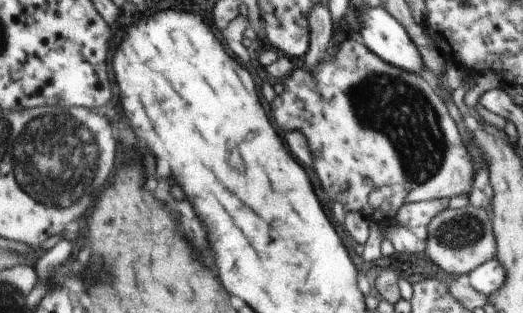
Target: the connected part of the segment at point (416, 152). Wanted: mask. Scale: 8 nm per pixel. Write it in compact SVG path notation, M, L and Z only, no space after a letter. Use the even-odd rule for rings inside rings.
M350 35L348 39L345 39L341 45L338 46L337 53L332 58L328 58L323 61L319 67L315 69L307 69L307 67L301 67L295 69L292 75L289 75L285 81L282 82L285 86L284 92L275 99L273 103L273 117L275 121L279 123L279 127L283 131L301 131L305 133L307 141L309 141L309 149L313 153L313 165L315 165L315 171L317 175L321 177L321 183L323 187L327 189L327 193L340 203L345 208L346 212L349 211L361 211L369 219L377 219L379 223L385 223L389 219L392 224L396 220L397 213L407 203L423 202L439 198L451 198L454 195L461 195L461 193L469 193L471 189L471 177L473 177L473 167L471 167L471 161L469 161L469 155L467 151L463 149L461 145L461 139L459 139L459 133L455 129L455 123L453 119L445 118L445 101L435 93L435 89L431 82L417 73L409 73L405 69L399 69L391 63L387 63L378 57L373 51L370 51L365 45L365 42L361 41L357 36Z

